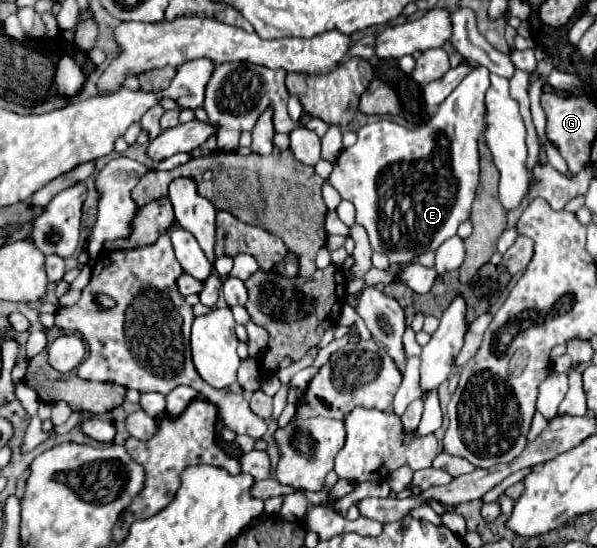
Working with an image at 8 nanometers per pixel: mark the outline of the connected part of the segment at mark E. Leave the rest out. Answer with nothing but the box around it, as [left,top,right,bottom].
[330,66,488,264]

